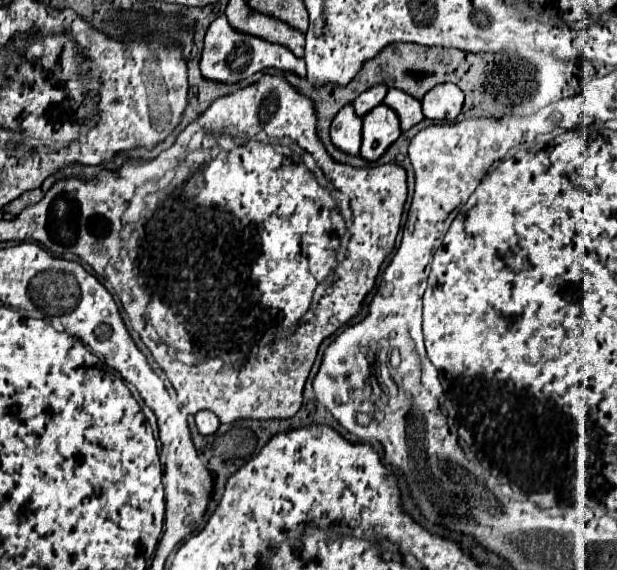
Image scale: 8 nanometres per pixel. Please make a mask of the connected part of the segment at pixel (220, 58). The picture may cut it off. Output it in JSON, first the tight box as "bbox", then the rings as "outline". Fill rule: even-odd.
{"bbox":[201,14,305,84],"outline":[[[221,14],[217,20],[211,22],[211,26],[205,34],[205,46],[203,46],[203,54],[201,54],[201,72],[205,78],[233,84],[233,82],[239,82],[243,78],[249,78],[251,74],[255,74],[259,70],[265,70],[265,68],[291,70],[291,72],[303,76],[305,74],[305,60],[297,58],[283,44],[267,42],[259,36],[251,36],[251,34],[235,30],[229,24],[225,14]]]}

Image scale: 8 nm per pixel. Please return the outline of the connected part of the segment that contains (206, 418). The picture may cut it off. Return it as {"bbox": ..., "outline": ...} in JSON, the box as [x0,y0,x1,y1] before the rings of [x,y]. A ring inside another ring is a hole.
{"bbox":[195,412,221,436],"outline":[[[197,412],[195,414],[195,424],[197,424],[199,434],[211,436],[211,434],[217,432],[217,428],[219,428],[221,422],[219,422],[219,418],[213,412]]]}

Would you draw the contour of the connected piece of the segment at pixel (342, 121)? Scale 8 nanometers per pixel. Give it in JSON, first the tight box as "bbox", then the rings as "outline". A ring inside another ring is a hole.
{"bbox":[331,104,361,154],"outline":[[[351,104],[343,106],[339,110],[339,114],[333,118],[331,140],[337,148],[341,148],[349,154],[359,154],[359,148],[361,148],[361,118],[355,114]]]}

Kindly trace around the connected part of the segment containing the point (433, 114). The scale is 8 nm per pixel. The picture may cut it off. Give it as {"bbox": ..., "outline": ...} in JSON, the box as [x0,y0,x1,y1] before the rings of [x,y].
{"bbox":[423,84,463,120],"outline":[[[437,84],[423,100],[423,114],[431,120],[455,120],[463,106],[463,92],[455,84]]]}

